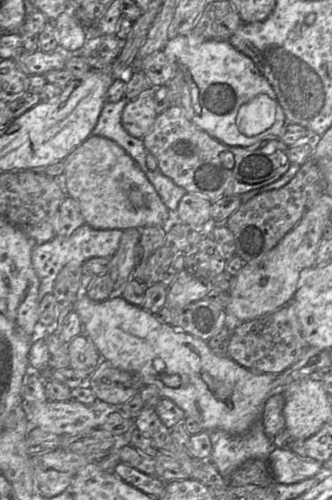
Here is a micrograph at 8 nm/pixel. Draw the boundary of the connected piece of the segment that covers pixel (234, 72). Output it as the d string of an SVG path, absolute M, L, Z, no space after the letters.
M177 35L169 38L162 50L172 64L173 76L180 78L180 106L184 115L199 129L228 146L247 149L258 149L264 140L280 138L287 121L277 99L276 115L267 130L251 137L239 131L236 117L240 106L259 94L272 98L276 94L253 60L238 51L228 40L208 40L192 46L187 35Z

